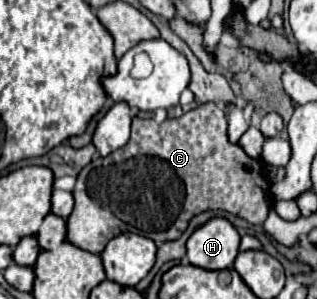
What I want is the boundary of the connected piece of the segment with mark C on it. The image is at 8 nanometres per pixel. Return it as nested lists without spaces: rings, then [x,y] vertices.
[[[203,103],[167,123],[135,117],[129,143],[79,173],[67,237],[75,247],[101,255],[109,239],[125,231],[147,235],[157,245],[179,239],[189,221],[203,211],[229,211],[251,225],[263,225],[273,203],[269,187],[265,165],[229,143],[227,117],[219,105]]]

